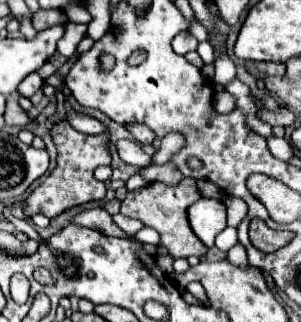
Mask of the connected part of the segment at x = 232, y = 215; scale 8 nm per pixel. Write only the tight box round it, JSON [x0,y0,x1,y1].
[223,197,247,227]

